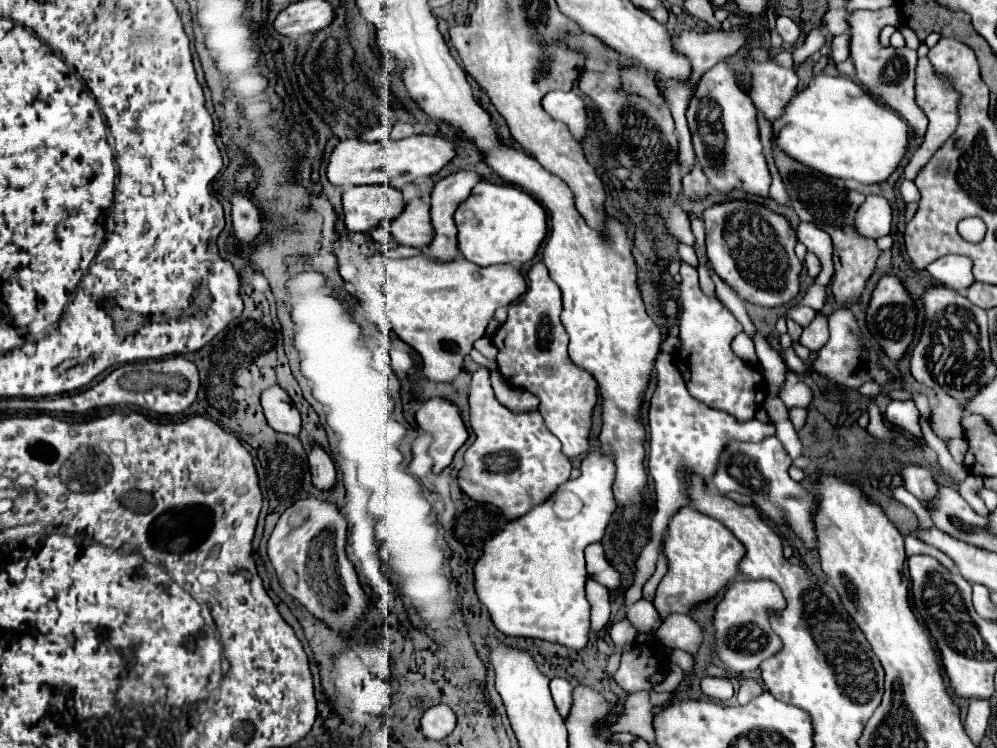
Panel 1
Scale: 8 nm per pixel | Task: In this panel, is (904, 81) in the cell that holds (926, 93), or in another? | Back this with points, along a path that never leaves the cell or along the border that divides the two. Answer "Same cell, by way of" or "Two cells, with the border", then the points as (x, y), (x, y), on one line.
Two cells, with the border (913, 148), (918, 147), (923, 141), (928, 126), (927, 117), (916, 103), (914, 91), (915, 70), (918, 59)

